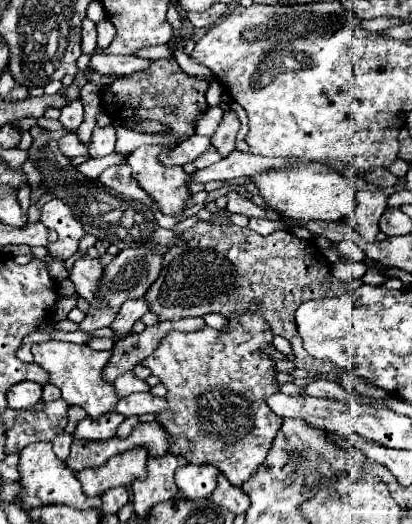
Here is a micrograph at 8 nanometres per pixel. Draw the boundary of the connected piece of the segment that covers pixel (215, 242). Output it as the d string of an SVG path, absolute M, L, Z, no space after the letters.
M198 222L182 234L182 242L178 246L172 246L164 254L164 268L160 270L156 284L148 288L146 300L150 302L150 310L158 314L162 322L206 316L212 312L230 320L242 310L246 312L248 304L260 304L260 316L264 316L272 334L278 334L292 344L296 368L314 374L332 374L342 382L346 370L336 368L336 364L328 360L316 360L302 348L294 312L300 304L312 298L342 296L348 292L350 286L346 282L332 278L330 266L326 266L326 258L322 254L318 256L310 242L296 238L292 232L260 236L250 228Z

